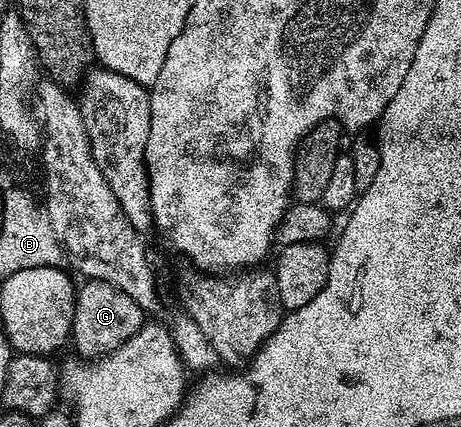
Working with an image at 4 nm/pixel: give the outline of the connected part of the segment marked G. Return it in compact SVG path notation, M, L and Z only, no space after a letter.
M85 281L76 291L76 307L72 321L71 345L76 345L75 353L85 360L96 360L101 356L113 354L119 346L126 344L146 324L146 312L135 303L126 292L111 286L110 283L98 281Z

